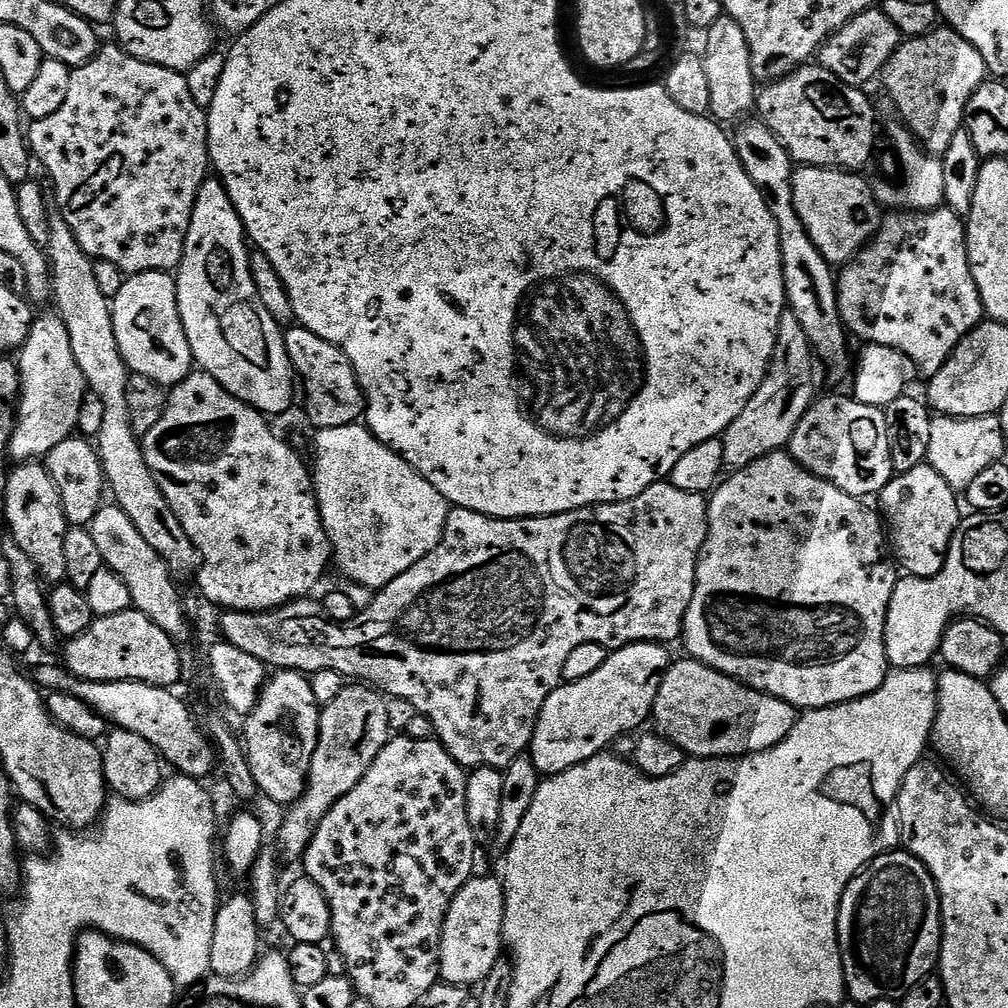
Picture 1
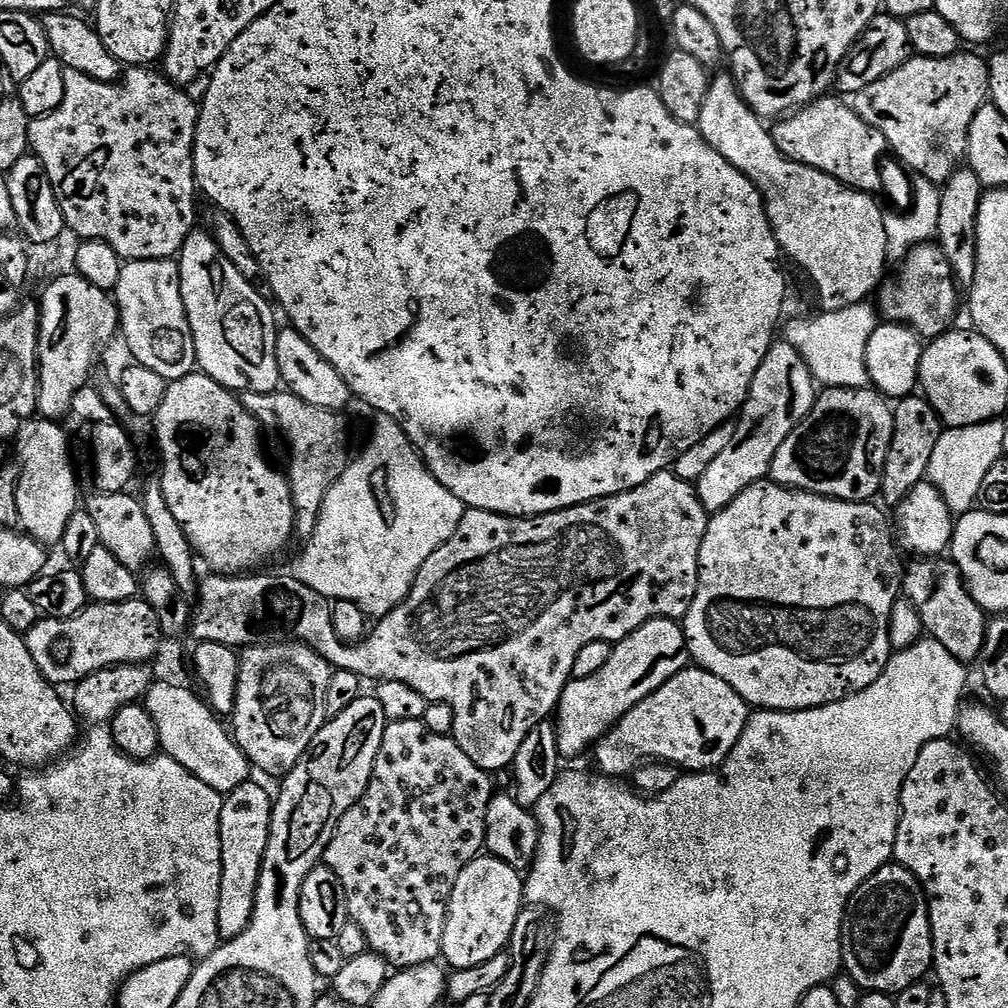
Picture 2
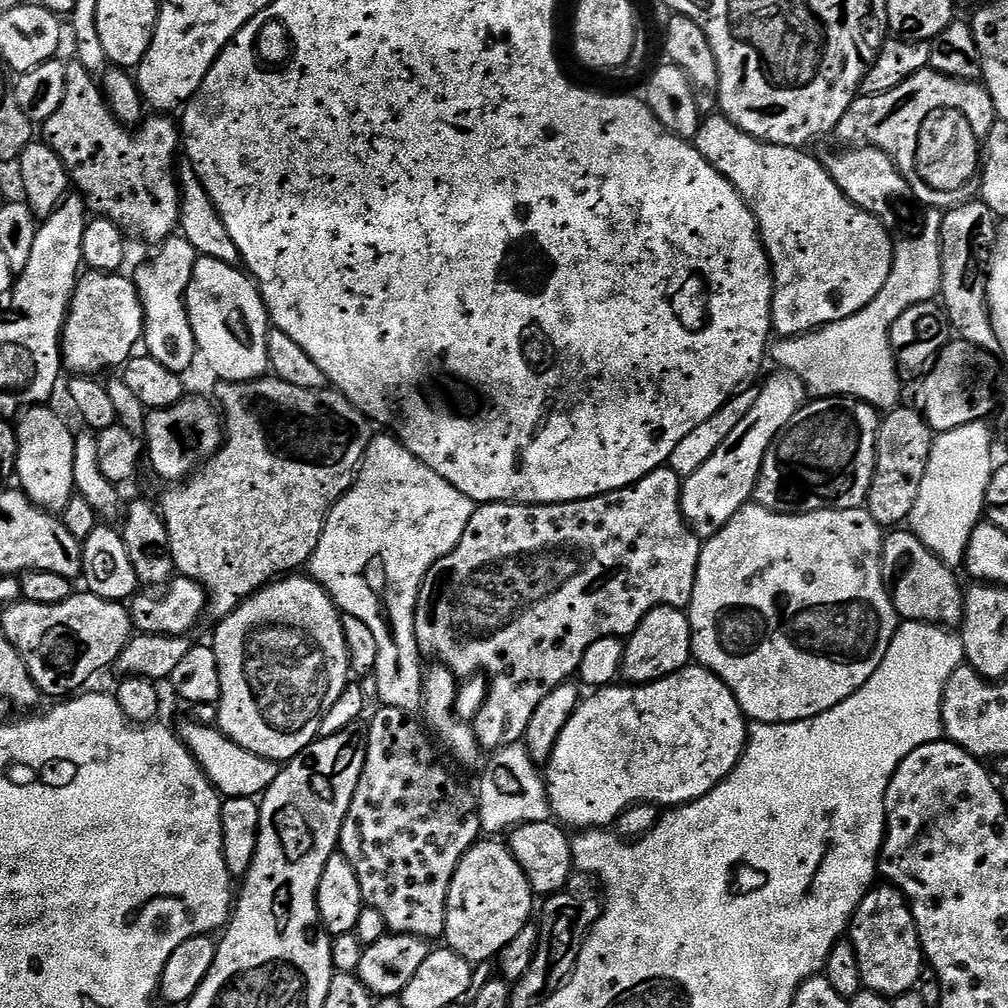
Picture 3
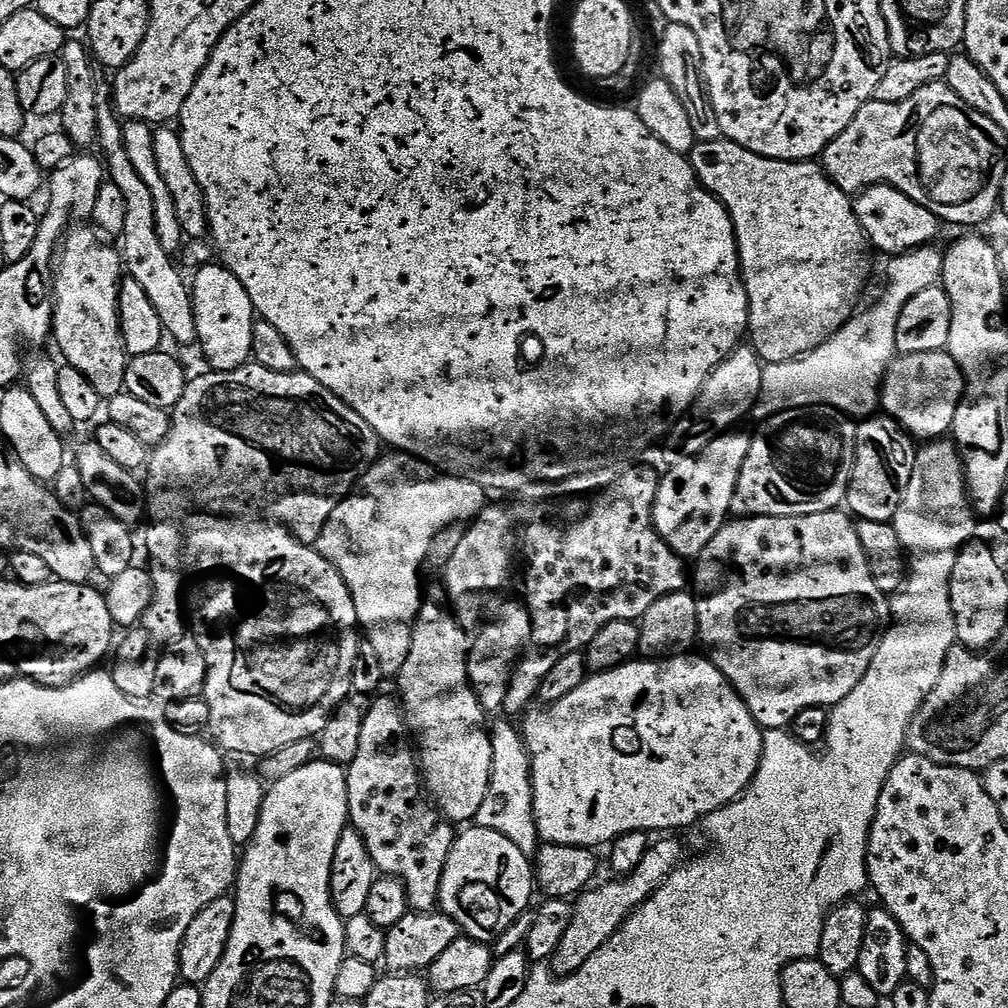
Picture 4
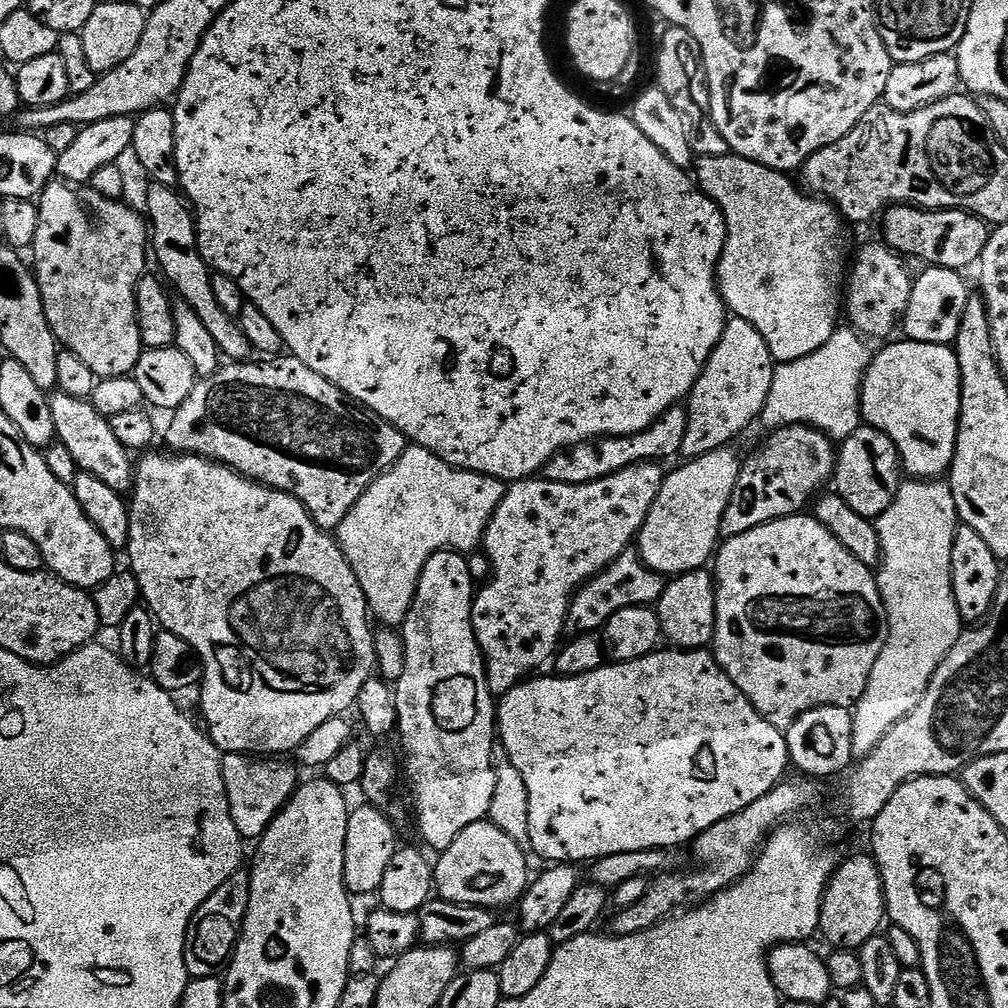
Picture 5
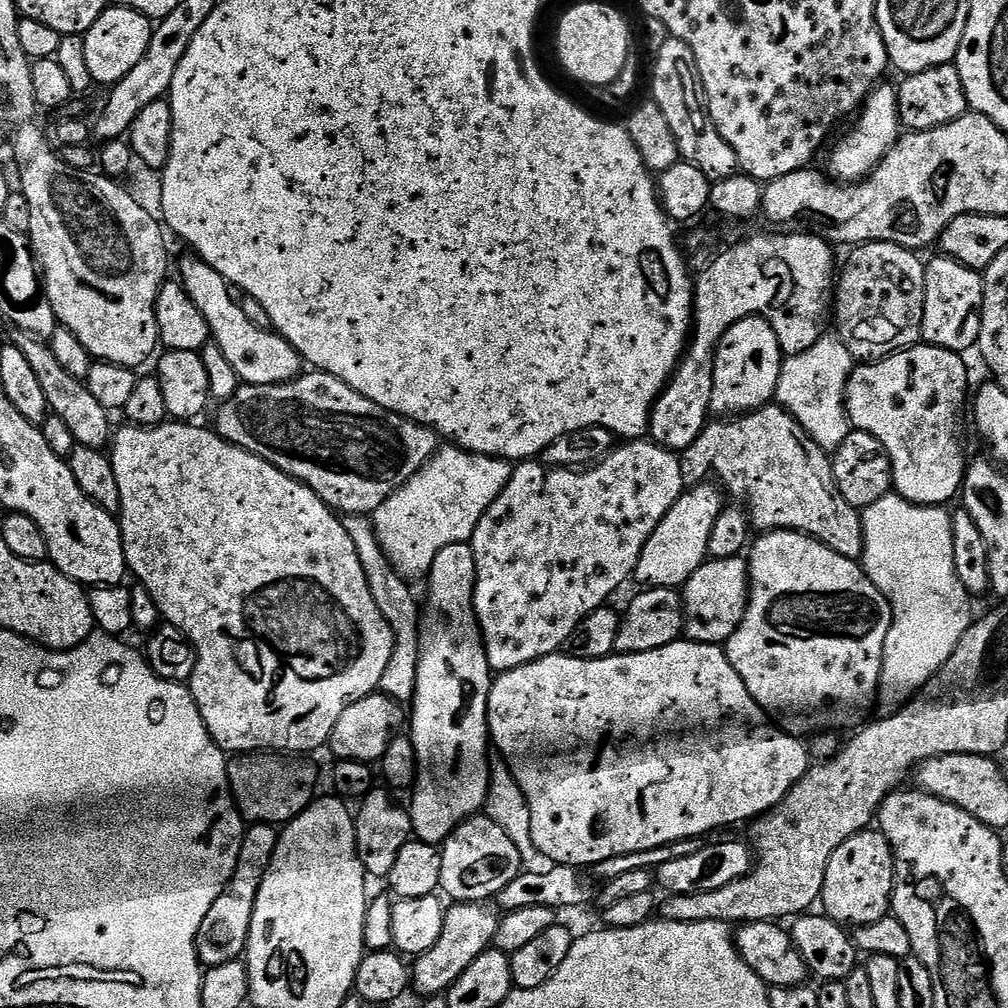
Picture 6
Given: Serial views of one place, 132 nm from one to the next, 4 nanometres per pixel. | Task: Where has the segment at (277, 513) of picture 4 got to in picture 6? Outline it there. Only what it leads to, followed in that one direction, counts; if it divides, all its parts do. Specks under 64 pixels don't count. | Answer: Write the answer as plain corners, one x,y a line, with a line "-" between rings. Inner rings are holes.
319,370
305,371
296,379
285,384
258,386
257,384
241,383
240,389
217,408
220,409
216,412
214,428
215,431
220,433
221,438
228,440
231,444
237,444
239,448
246,449
250,454
254,454
274,466
278,466
278,470
292,476
297,482
304,484
310,490
314,490
314,494
318,494
318,498
322,498
322,502
327,504
333,512
343,514
345,517
371,517
372,513
378,510
378,506
382,506
382,502
386,502
386,498
390,498
390,494
394,494
402,485
407,484
410,478
414,478
414,474
418,474
427,460
431,460
438,451
438,437
433,429
426,427
425,424
408,420
404,416
387,412
382,406
370,402
370,398
362,398
362,394
358,394
353,388
346,386
346,382

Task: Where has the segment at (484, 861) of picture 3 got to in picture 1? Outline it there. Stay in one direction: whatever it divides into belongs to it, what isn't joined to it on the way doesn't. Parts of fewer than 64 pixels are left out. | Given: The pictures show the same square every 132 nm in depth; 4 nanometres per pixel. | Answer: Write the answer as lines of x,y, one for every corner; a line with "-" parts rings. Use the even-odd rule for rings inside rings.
473,875
458,890
440,939
440,980
461,986
483,985
484,979
502,958
504,942
504,882
492,876

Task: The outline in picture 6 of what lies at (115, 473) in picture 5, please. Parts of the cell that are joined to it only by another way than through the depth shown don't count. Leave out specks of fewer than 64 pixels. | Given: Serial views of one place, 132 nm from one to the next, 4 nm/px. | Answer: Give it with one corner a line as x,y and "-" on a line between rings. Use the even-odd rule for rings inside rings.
13,329
11,334
11,345
20,349
26,357
26,362
33,367
34,374
37,375
38,382
41,383
42,390
46,393
49,409
53,415
60,417
62,422
66,423
77,445
84,448
105,449
112,437
111,417
101,403
95,401
94,394
91,394
87,383
67,373
59,365
58,358
54,357
51,347
39,337
20,329

